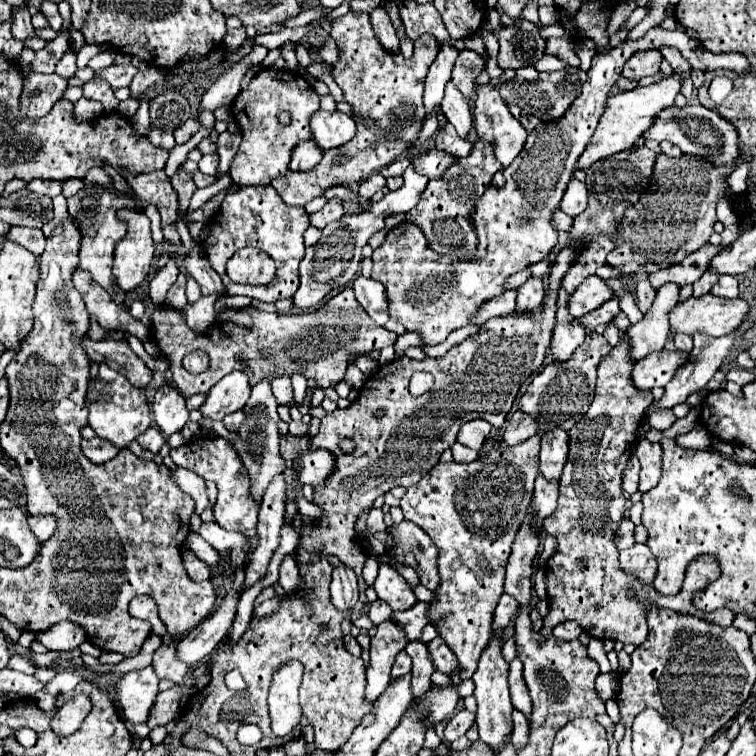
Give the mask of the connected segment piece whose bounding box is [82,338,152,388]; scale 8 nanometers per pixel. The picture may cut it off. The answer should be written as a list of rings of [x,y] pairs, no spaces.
[[[84,338],[82,340],[82,348],[92,358],[92,362],[106,362],[108,366],[120,370],[134,386],[146,388],[146,384],[152,380],[152,372],[130,350],[128,342],[116,342],[116,340],[94,342],[90,338]]]

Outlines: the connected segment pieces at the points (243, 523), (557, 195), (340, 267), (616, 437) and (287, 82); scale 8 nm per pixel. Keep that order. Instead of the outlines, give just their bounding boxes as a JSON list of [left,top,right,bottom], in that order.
[[170,436,258,530],[372,28,750,346],[292,166,428,310],[540,332,734,646],[230,68,320,186]]

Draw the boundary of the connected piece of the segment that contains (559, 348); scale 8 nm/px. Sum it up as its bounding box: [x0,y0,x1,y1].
[550,318,586,362]

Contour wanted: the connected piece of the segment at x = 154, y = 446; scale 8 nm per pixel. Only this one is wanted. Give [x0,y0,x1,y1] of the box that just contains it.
[138,428,164,452]

